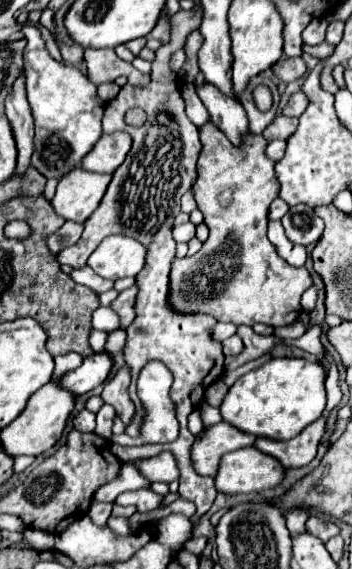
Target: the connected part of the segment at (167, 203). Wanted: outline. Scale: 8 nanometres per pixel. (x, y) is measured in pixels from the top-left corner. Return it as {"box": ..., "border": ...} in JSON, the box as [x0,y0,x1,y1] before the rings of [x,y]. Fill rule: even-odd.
{"box":[58,82,224,526],"border":[[[150,82],[148,86],[136,88],[136,86],[122,86],[118,96],[114,100],[108,102],[106,110],[104,110],[104,118],[102,118],[102,134],[110,134],[110,132],[118,132],[122,128],[126,128],[124,124],[124,114],[126,110],[140,106],[146,114],[148,120],[144,126],[140,128],[132,128],[130,126],[130,136],[132,136],[132,148],[126,156],[126,160],[120,164],[120,168],[116,168],[116,172],[112,174],[110,180],[110,188],[106,190],[106,196],[102,198],[102,204],[94,210],[94,214],[84,222],[84,232],[78,240],[78,244],[72,244],[70,248],[64,248],[62,252],[58,252],[58,262],[60,264],[68,264],[72,268],[82,268],[86,266],[86,258],[98,248],[98,244],[114,234],[122,234],[122,236],[130,236],[136,238],[140,244],[146,246],[148,256],[146,256],[146,268],[142,268],[142,272],[138,272],[136,276],[136,288],[138,288],[138,296],[136,296],[136,318],[134,322],[126,328],[126,348],[124,348],[124,360],[130,366],[130,374],[132,374],[132,384],[130,384],[130,398],[136,404],[138,396],[136,396],[136,380],[138,380],[138,372],[152,360],[160,360],[162,364],[166,364],[166,368],[174,374],[174,384],[172,384],[172,400],[176,402],[176,418],[180,420],[180,436],[178,440],[174,440],[172,444],[146,444],[146,446],[114,446],[112,452],[116,456],[120,456],[122,460],[132,460],[132,458],[150,458],[154,454],[160,454],[164,450],[174,452],[174,458],[178,460],[178,470],[180,470],[180,490],[178,494],[184,500],[190,500],[196,504],[196,514],[190,518],[194,520],[194,526],[200,522],[200,518],[210,510],[214,498],[216,498],[216,490],[214,490],[214,480],[212,478],[202,478],[194,472],[192,464],[190,464],[190,444],[194,442],[194,436],[190,434],[188,426],[186,426],[186,416],[204,400],[204,392],[206,388],[222,374],[224,370],[224,352],[222,352],[222,342],[212,338],[212,328],[218,324],[218,320],[214,320],[212,316],[202,316],[202,314],[176,314],[172,310],[168,310],[166,304],[166,292],[168,292],[168,272],[170,272],[170,264],[172,258],[176,254],[176,240],[172,238],[172,224],[174,218],[180,212],[180,198],[182,194],[194,184],[196,180],[196,160],[200,154],[200,140],[198,140],[198,128],[190,122],[190,118],[186,118],[184,112],[184,100],[180,90],[176,88],[176,84],[160,84],[160,82]]]}

